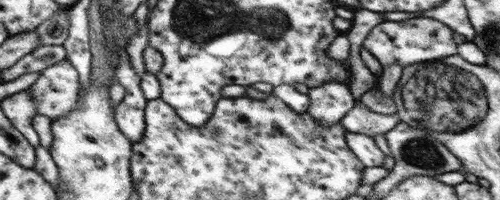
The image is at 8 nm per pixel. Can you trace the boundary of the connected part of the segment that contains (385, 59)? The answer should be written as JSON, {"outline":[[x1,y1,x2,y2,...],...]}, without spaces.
{"outline":[[418,17,399,22,385,20,376,25,365,38,363,46,372,53,384,68,396,63,403,68,412,63,439,62,444,57,457,54,458,44,454,40,454,31,441,21]]}

